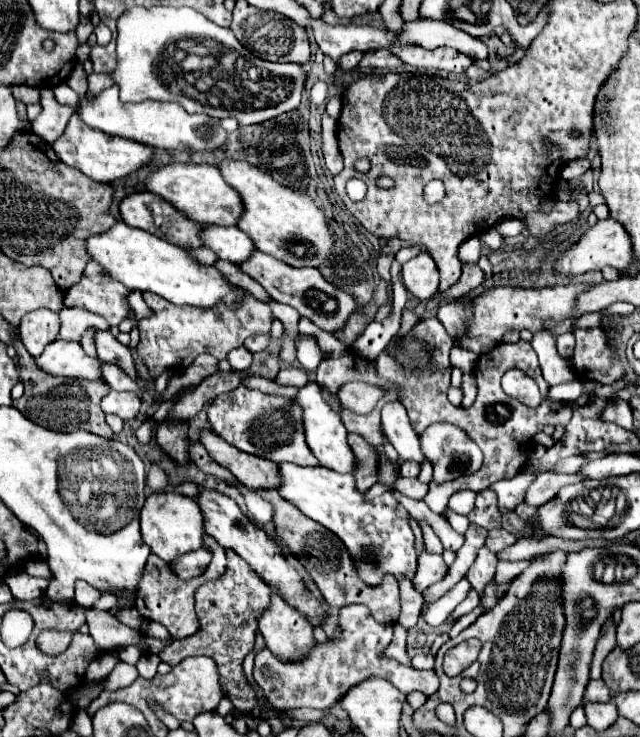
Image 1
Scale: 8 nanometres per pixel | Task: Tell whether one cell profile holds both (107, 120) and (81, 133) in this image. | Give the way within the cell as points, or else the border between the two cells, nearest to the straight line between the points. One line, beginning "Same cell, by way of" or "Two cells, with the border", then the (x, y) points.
Two cells, with the border (75, 112), (92, 129), (103, 131), (108, 133), (108, 135), (125, 137), (153, 148)

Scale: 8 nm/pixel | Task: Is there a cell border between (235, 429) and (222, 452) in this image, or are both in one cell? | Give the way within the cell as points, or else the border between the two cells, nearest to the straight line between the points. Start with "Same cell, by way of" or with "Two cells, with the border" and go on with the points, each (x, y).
Two cells, with the border (208, 426), (216, 431), (225, 442), (233, 445), (236, 449), (269, 459), (277, 464)

